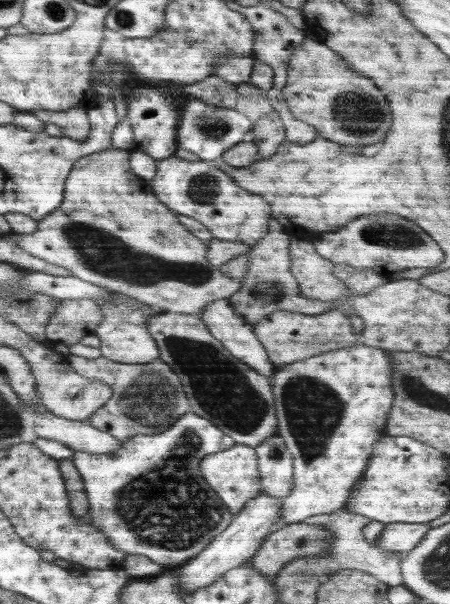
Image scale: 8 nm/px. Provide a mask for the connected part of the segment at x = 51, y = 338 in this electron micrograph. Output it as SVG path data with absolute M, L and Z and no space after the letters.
M86 298L60 299L50 322L46 322L46 338L48 342L71 346L84 336L94 333L102 318L102 309L96 301Z

